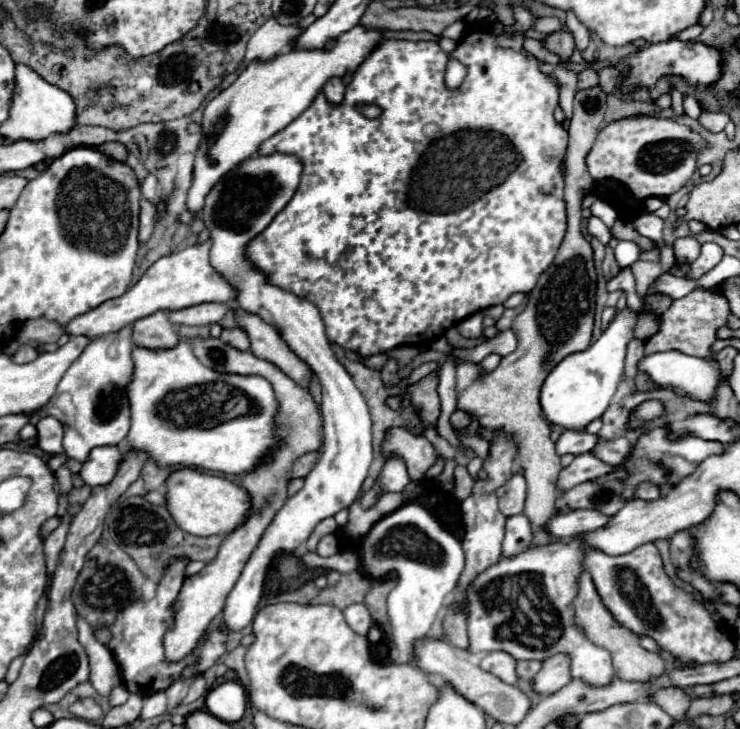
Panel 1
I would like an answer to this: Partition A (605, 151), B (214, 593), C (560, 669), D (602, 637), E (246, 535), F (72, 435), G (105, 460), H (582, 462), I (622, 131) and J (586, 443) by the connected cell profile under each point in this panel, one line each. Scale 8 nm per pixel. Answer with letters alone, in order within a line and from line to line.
A I
B E
C
D
F
G
H
J

